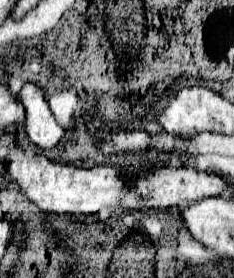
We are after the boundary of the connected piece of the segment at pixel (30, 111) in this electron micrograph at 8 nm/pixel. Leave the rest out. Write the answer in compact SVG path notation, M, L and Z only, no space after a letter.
M23 84L17 92L17 100L25 108L23 128L29 140L43 150L53 148L63 138L65 130L55 122L43 90L35 84Z

